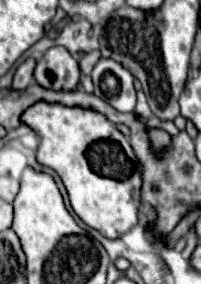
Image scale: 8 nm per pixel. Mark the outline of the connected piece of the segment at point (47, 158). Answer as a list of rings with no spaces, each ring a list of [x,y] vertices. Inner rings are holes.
[[[47,102],[33,104],[21,116],[21,120],[41,136],[41,144],[37,148],[37,160],[53,168],[61,176],[69,194],[71,208],[87,226],[95,228],[107,238],[119,238],[139,224],[139,212],[141,212],[139,160],[129,140],[117,130],[113,122],[109,122],[103,114],[97,114],[87,108],[79,108],[79,106],[67,108],[61,104],[47,104]],[[99,140],[121,144],[121,150],[123,150],[121,178],[107,178],[97,174],[91,168],[91,164],[99,164],[99,160],[95,160],[95,152],[87,152],[87,150],[91,144]],[[87,158],[89,158],[89,164],[87,164]]]

